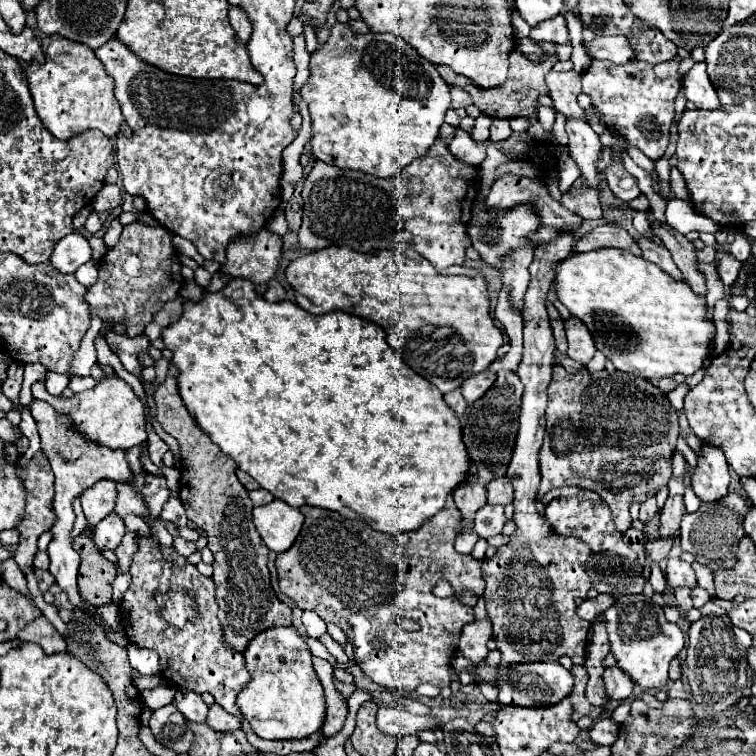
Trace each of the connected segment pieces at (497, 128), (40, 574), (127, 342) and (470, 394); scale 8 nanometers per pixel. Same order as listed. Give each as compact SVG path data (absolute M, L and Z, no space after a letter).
M494 119L492 121L490 141L502 141L502 139L508 139L510 135L512 135L512 129L510 129L508 121L504 121L504 119Z
M34 569L34 573L36 573L36 579L38 579L40 589L42 589L42 591L48 591L48 589L50 589L50 585L54 583L52 573L50 573L48 569Z
M112 331L106 333L106 341L108 345L118 353L124 369L136 377L142 377L142 369L140 369L140 355L148 355L148 347L150 341L146 335L134 337L130 339L128 335L116 335Z
M486 369L486 371L482 371L482 373L474 375L474 377L468 377L468 379L462 383L460 391L462 391L464 399L468 401L468 405L472 405L476 399L480 399L480 397L492 387L494 381L496 381L496 375Z

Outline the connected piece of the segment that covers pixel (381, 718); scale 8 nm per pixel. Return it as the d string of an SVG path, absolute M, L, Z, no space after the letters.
M380 707L378 709L378 717L376 717L376 725L380 729L380 733L384 735L392 735L392 737L404 737L404 735L416 735L422 729L436 729L440 723L434 717L420 717L420 715L412 715L404 709L396 709L396 707Z

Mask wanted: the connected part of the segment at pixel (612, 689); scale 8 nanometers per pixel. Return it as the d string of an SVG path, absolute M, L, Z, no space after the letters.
M618 665L606 667L602 677L604 677L610 701L622 701L622 699L628 699L632 695L634 681L628 679L628 673L624 673Z

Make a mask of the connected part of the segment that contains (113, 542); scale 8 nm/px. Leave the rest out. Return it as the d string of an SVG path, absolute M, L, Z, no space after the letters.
M110 513L94 527L94 543L98 549L116 549L124 537L124 519Z

